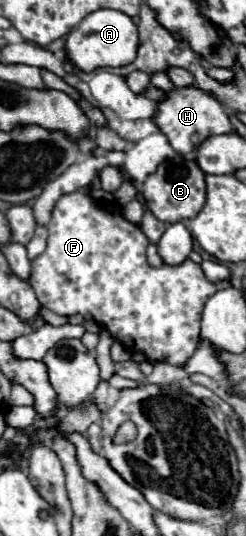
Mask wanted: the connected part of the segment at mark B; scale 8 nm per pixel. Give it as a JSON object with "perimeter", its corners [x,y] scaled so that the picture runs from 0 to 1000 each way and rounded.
{"perimeter":[[[748,293],[667,300],[618,326],[602,326],[602,334],[569,349],[569,360],[593,375],[593,386],[659,416],[715,416],[715,412],[780,409],[805,401],[813,386],[829,386],[829,375],[837,375],[829,319],[805,312],[797,300],[772,300]]]}

